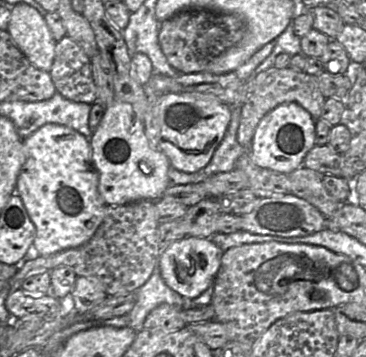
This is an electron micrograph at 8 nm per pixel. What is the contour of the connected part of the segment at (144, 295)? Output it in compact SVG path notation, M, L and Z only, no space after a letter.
M158 265L149 279L133 293L136 301L128 317L129 327L136 332L144 329L143 324L147 315L160 304L176 305L182 309L195 308L192 299L180 295L166 285Z

